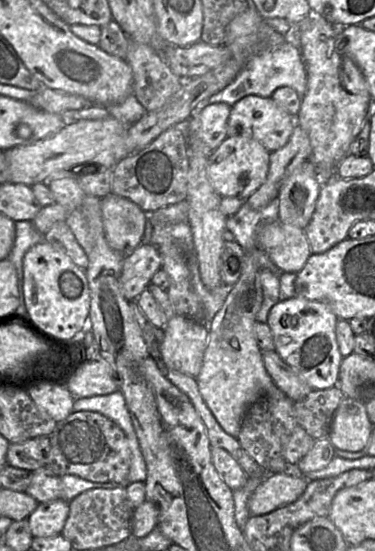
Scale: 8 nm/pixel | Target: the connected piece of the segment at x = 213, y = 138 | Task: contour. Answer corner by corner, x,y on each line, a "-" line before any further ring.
226,103
207,105
192,119
192,133
212,152
227,138
231,106

